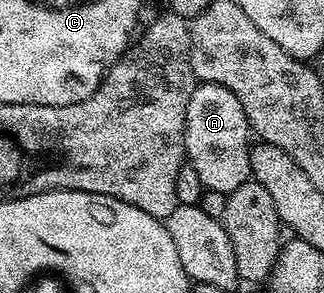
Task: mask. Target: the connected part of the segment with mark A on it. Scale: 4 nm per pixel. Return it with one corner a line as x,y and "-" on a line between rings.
216,83
195,84
192,95
188,99
186,112
186,161
196,171
203,189
231,193
240,187
240,183
251,180
250,150
252,148
252,130
244,115
244,107
240,107
240,99
228,91
228,87
220,87

